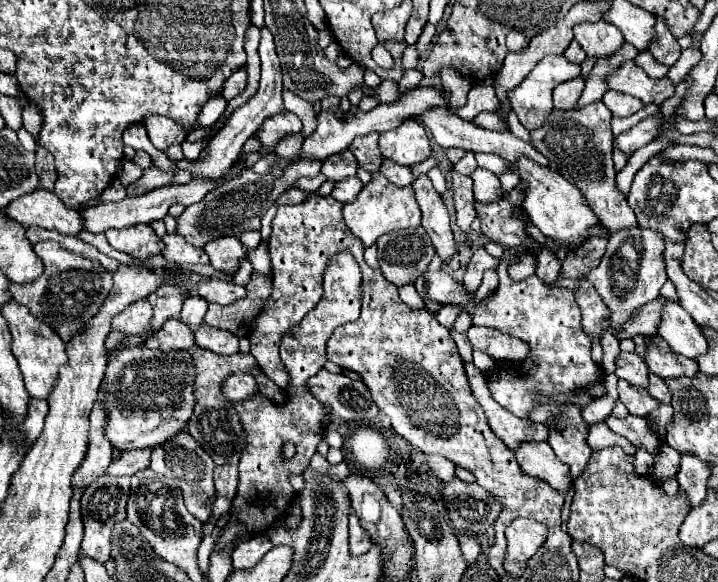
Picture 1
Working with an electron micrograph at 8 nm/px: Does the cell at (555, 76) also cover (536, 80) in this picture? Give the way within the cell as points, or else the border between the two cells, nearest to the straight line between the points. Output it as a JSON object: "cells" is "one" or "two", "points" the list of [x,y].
{"cells":"one","points":[[550,70]]}

